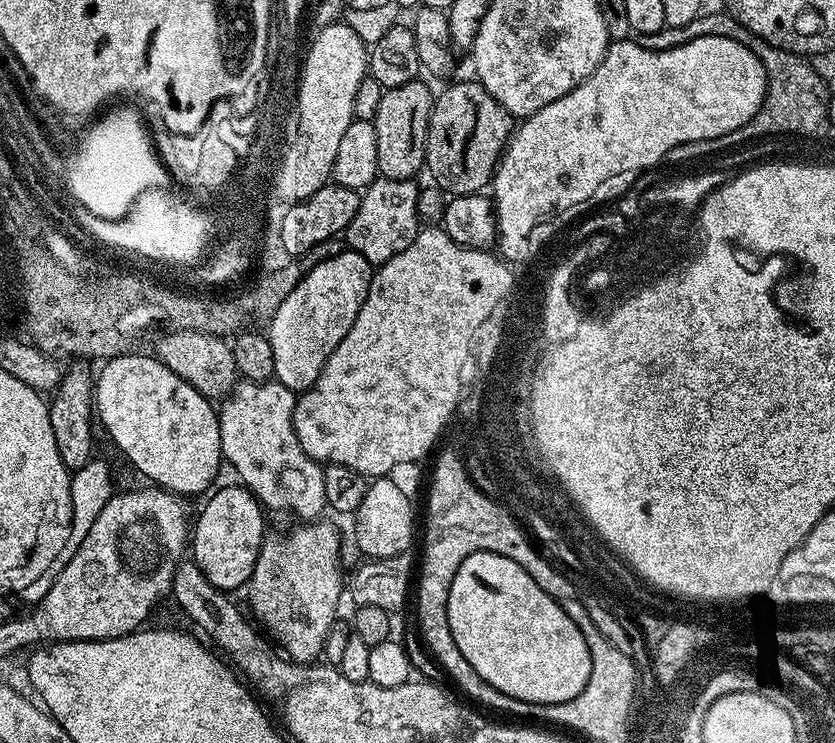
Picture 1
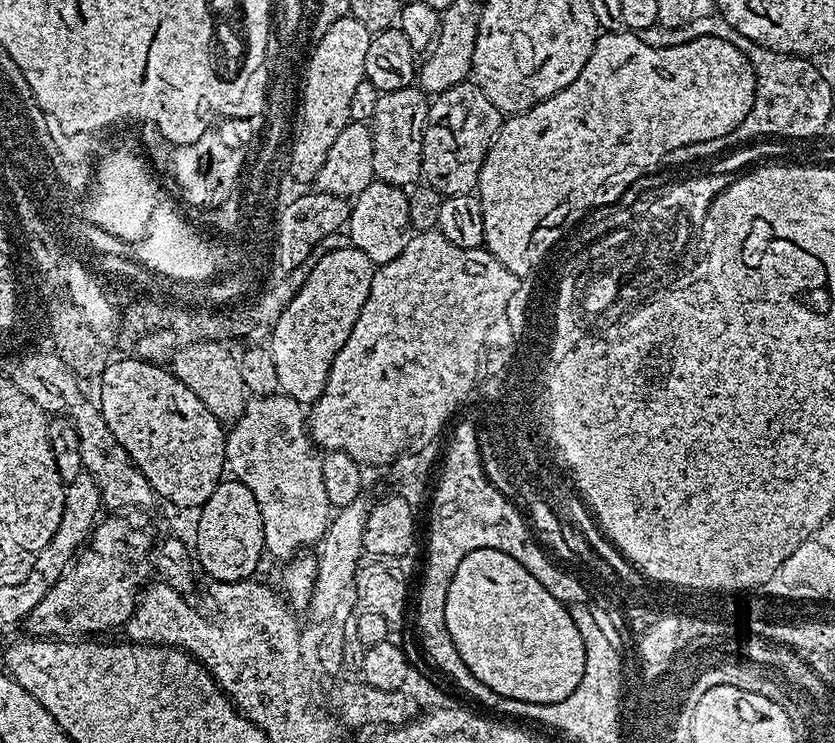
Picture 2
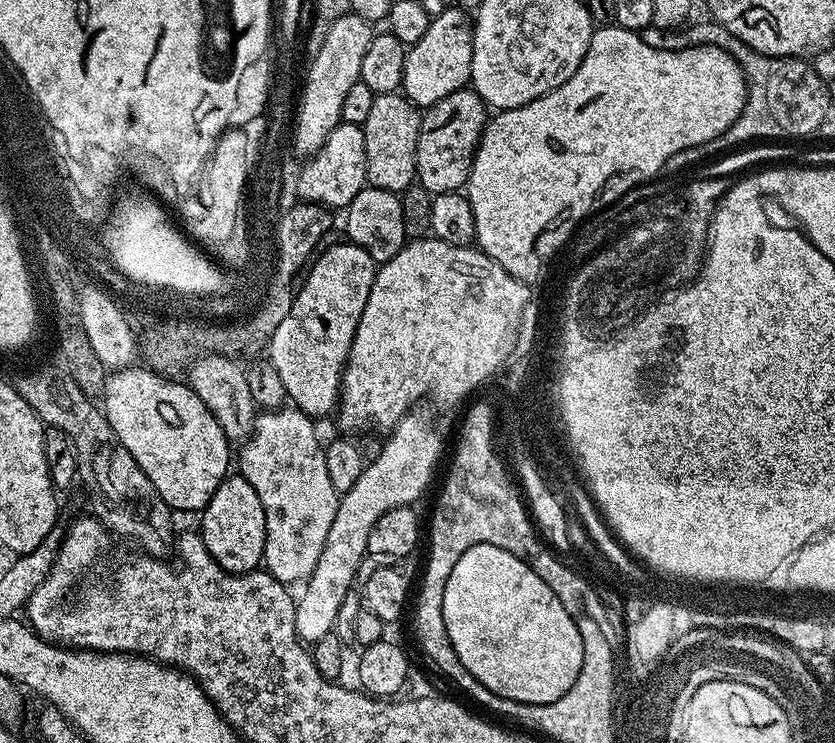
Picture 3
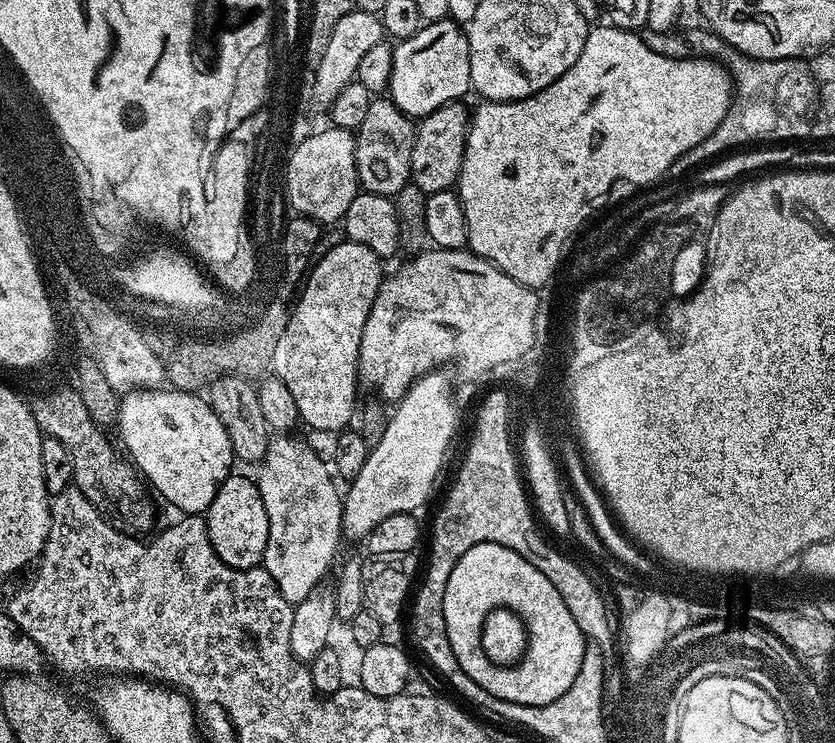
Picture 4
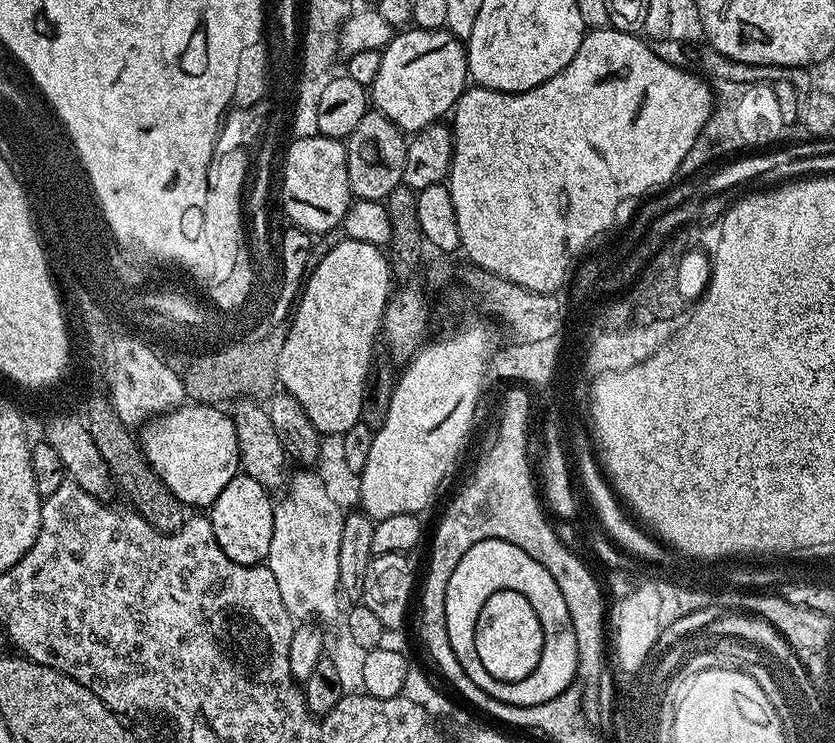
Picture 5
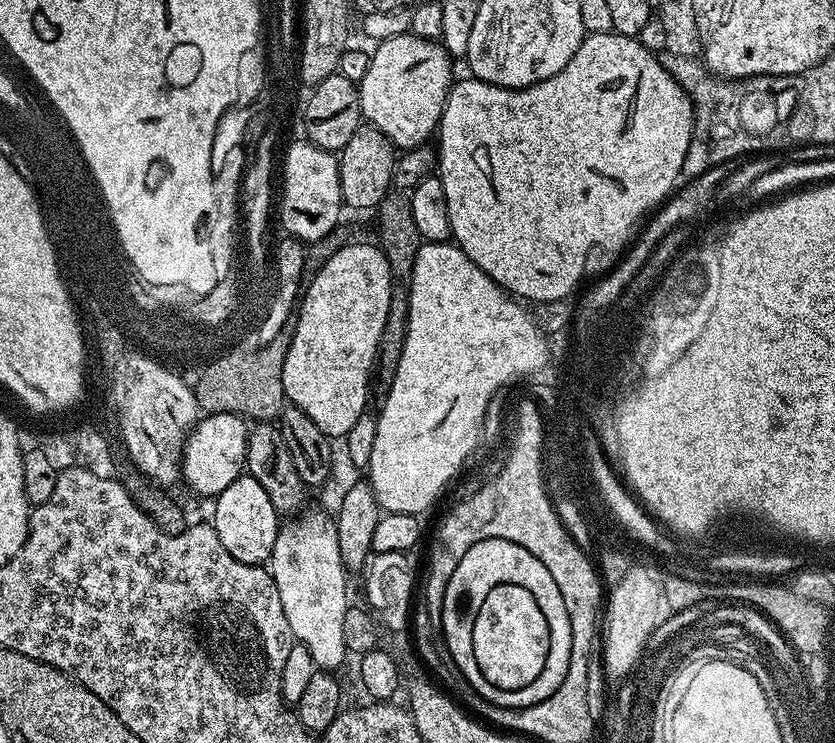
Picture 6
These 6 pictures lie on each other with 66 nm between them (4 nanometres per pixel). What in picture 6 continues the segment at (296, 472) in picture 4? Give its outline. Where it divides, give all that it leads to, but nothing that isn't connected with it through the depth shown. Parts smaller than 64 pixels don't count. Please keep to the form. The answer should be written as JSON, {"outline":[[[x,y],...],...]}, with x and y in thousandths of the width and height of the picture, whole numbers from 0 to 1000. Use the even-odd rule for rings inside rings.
{"outline":[[[369,689],[353,696],[349,703],[337,704],[335,716],[331,720],[328,740],[323,755],[326,782],[333,789],[333,805],[338,805],[338,821],[343,821],[343,837],[350,849],[351,863],[362,865],[371,875],[380,900],[407,902],[412,883],[418,882],[414,863],[410,859],[410,832],[419,817],[417,808],[418,771],[405,746],[405,713],[402,701],[388,689]]]}

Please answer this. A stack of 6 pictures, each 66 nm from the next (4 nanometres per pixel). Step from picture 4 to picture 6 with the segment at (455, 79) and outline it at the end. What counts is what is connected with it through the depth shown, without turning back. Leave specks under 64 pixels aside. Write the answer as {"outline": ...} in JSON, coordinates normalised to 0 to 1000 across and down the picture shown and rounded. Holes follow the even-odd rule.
{"outline":[[[492,46],[473,48],[466,54],[456,54],[444,66],[443,89],[438,94],[438,105],[429,110],[431,121],[431,155],[444,171],[450,172],[477,202],[499,199],[526,174],[529,148],[534,143],[537,124],[544,112],[541,102],[543,77],[537,74],[531,58],[510,51],[501,51]]]}

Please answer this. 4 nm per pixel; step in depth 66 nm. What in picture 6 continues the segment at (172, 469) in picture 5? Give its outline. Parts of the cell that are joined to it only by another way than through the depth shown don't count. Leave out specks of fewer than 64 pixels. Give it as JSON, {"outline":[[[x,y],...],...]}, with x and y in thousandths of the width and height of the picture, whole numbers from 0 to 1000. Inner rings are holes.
{"outline":[[[248,556],[235,567],[220,592],[220,614],[216,619],[219,650],[226,651],[240,668],[257,670],[295,635],[298,572],[291,559]]]}

